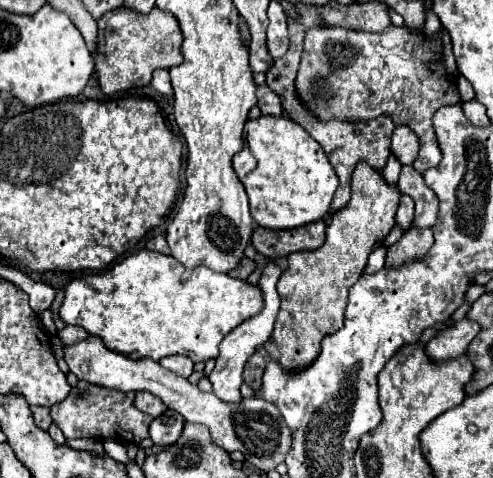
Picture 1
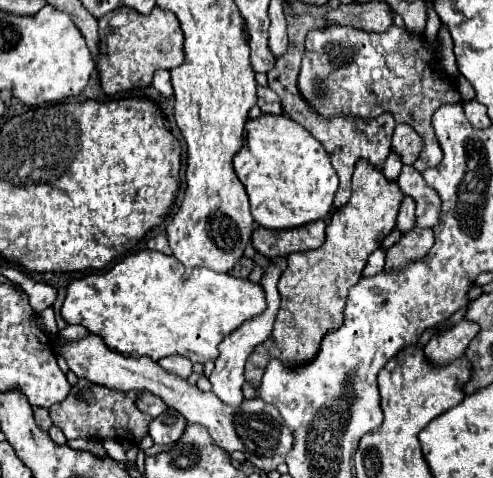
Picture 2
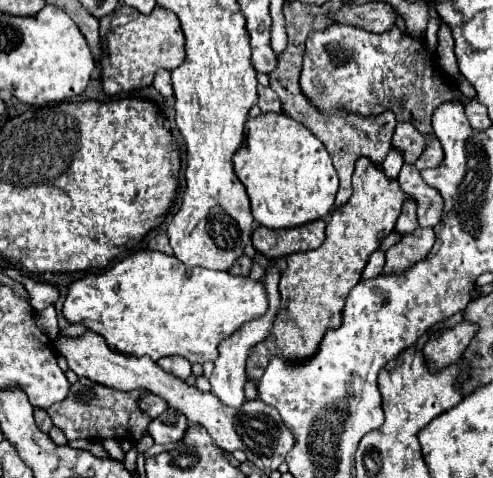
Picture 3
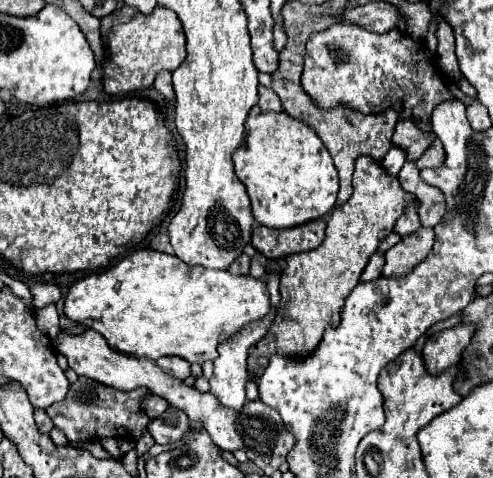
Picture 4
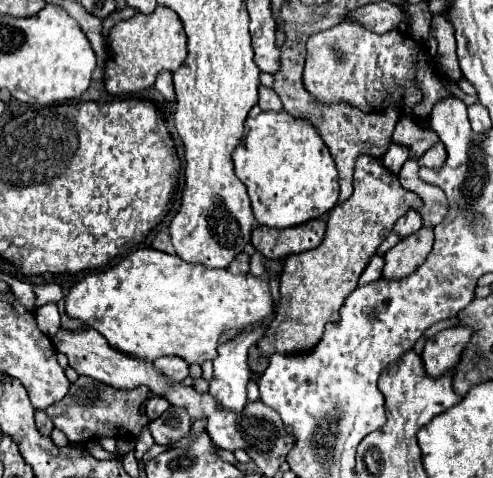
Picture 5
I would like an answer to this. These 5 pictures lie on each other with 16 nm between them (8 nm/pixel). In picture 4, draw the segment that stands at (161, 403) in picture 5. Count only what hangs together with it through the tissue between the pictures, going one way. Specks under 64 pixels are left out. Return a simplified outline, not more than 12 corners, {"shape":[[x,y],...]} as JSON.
{"shape":[[146,396],[142,402],[150,420],[170,406],[164,398]]}

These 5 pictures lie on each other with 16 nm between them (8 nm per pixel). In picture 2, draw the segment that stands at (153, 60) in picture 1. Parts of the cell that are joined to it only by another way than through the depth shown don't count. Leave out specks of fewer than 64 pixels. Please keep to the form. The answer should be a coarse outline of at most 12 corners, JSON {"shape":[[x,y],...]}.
{"shape":[[172,12],[108,28],[96,64],[110,96],[184,62]]}

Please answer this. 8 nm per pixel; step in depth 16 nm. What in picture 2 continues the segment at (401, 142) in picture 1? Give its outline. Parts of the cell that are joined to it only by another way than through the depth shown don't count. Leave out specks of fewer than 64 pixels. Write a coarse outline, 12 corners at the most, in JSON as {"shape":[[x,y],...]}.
{"shape":[[396,126],[392,148],[414,164],[424,140],[412,126]]}

